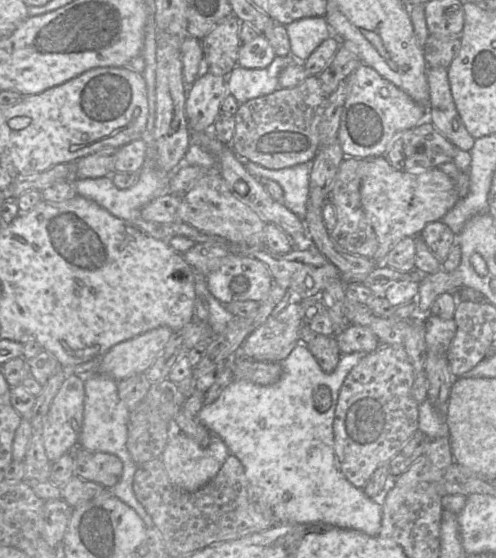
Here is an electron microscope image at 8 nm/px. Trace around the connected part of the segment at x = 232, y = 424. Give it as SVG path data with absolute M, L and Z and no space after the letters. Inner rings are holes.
M299 341L298 345L293 349L289 356L281 362L282 376L279 379L279 381L269 386L254 384L245 380L234 382L223 390L223 392L215 402L213 402L210 405L204 405L204 407L198 413L199 422L203 424L206 428L208 428L208 430L212 434L219 436L227 445L230 454L236 456L240 460L244 467L246 478L249 482L248 488L249 497L254 502L257 502L259 505L268 505L270 507L275 516L276 525L325 524L343 529L359 530L372 537L375 537L379 534L382 520L381 499L369 498L364 493L362 488L355 487L347 480L347 478L339 469L339 462L334 451L333 422L339 398L339 392L347 375L359 363L359 361L362 359L364 355L366 354L361 352L342 354L335 370L332 373L325 373L319 366L317 360L314 358L312 353L308 350L307 344L304 344L303 342ZM319 385L325 385L330 389L332 396L332 402L330 407L327 407L327 404L317 406L317 402L314 401L313 398L314 390Z

